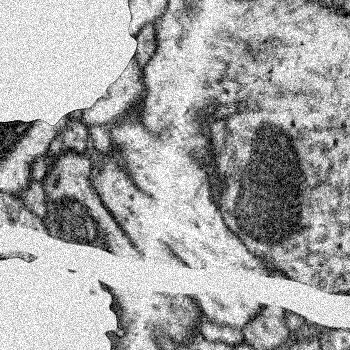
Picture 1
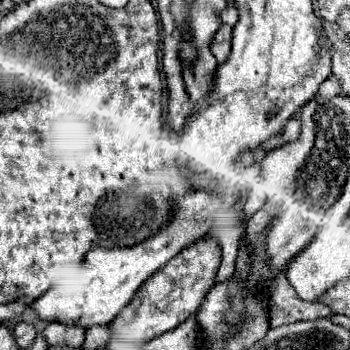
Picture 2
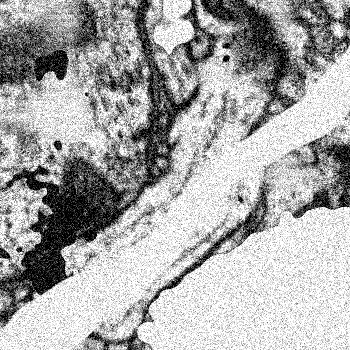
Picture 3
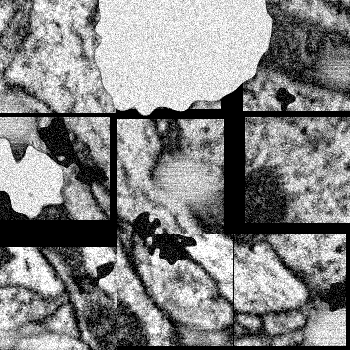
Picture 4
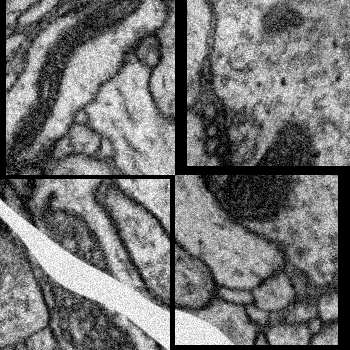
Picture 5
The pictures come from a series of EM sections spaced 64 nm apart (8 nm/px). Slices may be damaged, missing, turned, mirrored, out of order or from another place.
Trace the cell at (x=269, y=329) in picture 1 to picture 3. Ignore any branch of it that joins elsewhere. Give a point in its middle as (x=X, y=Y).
(x=85, y=347)

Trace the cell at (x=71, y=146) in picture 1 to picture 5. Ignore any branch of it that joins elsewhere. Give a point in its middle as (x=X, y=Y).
(x=81, y=139)

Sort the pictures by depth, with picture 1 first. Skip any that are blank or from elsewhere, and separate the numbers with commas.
1, 5, 3, 4, 2

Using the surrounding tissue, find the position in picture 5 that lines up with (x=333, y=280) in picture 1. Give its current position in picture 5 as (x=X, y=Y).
(x=330, y=265)

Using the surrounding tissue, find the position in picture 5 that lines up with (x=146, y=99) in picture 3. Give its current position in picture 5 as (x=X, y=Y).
(x=217, y=85)

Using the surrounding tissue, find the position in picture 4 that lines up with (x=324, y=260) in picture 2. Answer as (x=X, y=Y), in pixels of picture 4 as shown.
(x=31, y=271)

